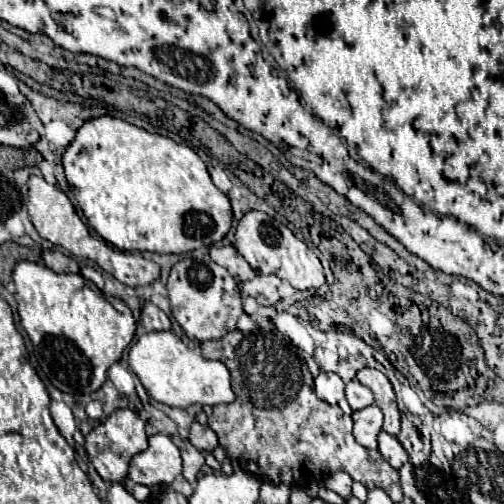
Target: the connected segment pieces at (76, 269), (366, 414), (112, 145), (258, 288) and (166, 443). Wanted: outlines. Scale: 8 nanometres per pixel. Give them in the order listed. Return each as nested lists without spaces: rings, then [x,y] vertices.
[[[45,250],[45,252],[43,252],[43,262],[45,262],[47,268],[51,268],[51,270],[57,272],[57,274],[81,274],[79,264],[72,258],[67,258],[63,252]]]
[[[371,404],[363,410],[357,410],[353,412],[353,436],[355,440],[369,448],[369,450],[375,450],[377,448],[377,436],[381,432],[381,426],[383,426],[383,412],[379,410],[379,406]]]
[[[99,116],[87,120],[75,134],[75,140],[63,154],[67,182],[75,188],[89,226],[109,244],[119,250],[183,254],[201,246],[219,242],[231,228],[229,198],[211,182],[205,162],[185,144],[177,144],[167,136],[151,134],[121,118]]]
[[[275,274],[255,276],[249,282],[241,284],[241,292],[245,296],[253,296],[261,306],[271,306],[279,302],[279,286],[281,286],[281,280]]]
[[[165,434],[149,438],[149,448],[139,452],[129,464],[129,478],[149,488],[169,486],[181,474],[179,448]]]

